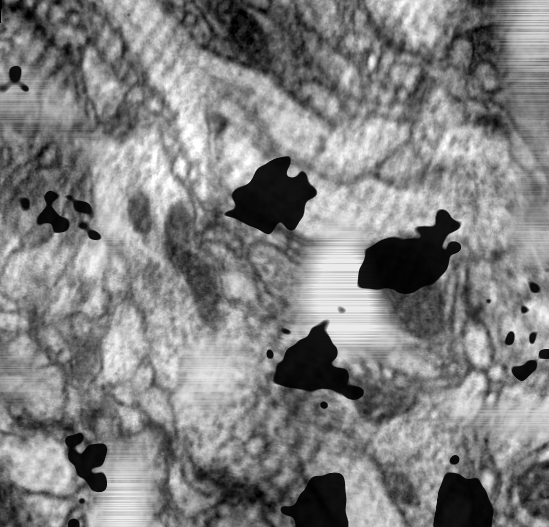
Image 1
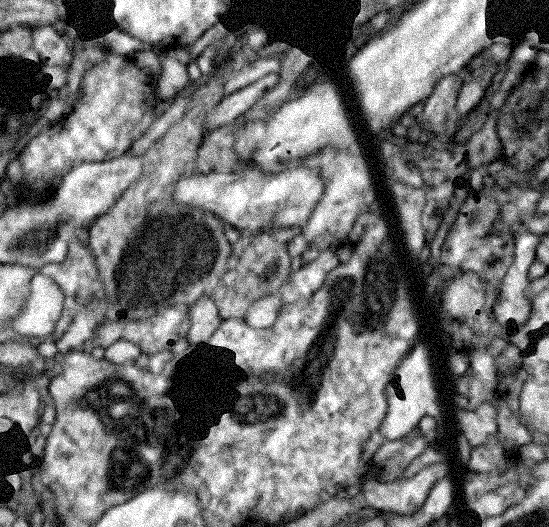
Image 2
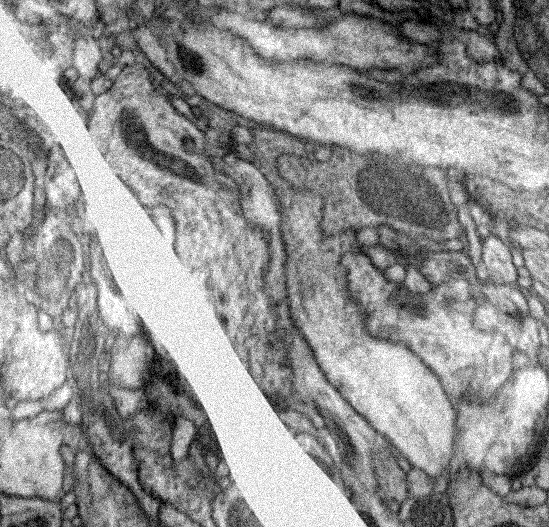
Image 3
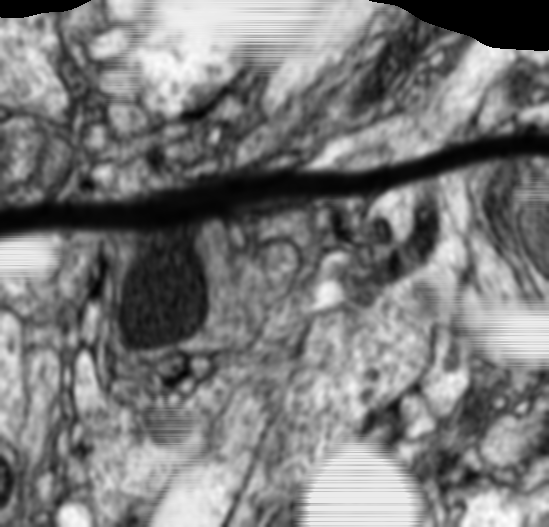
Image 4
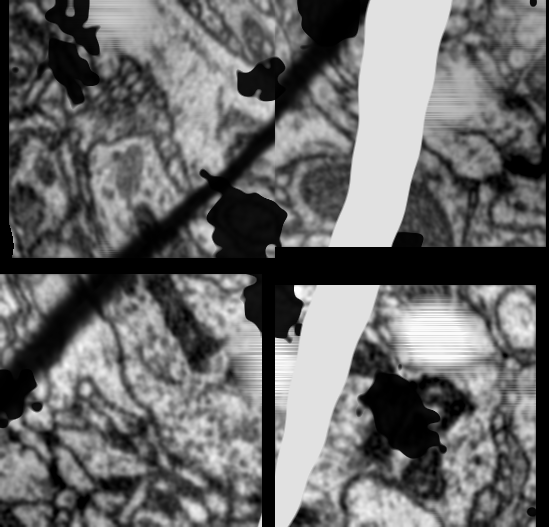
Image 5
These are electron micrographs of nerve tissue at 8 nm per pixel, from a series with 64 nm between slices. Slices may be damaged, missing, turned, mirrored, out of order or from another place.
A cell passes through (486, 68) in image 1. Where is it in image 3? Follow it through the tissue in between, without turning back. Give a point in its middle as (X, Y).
(482, 11)

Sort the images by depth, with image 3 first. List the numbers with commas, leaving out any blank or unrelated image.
3, 4, 1, 5, 2

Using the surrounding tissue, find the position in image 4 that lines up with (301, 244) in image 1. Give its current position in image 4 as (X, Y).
(241, 225)

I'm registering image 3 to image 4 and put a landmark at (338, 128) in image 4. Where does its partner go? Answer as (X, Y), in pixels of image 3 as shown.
(233, 0)

